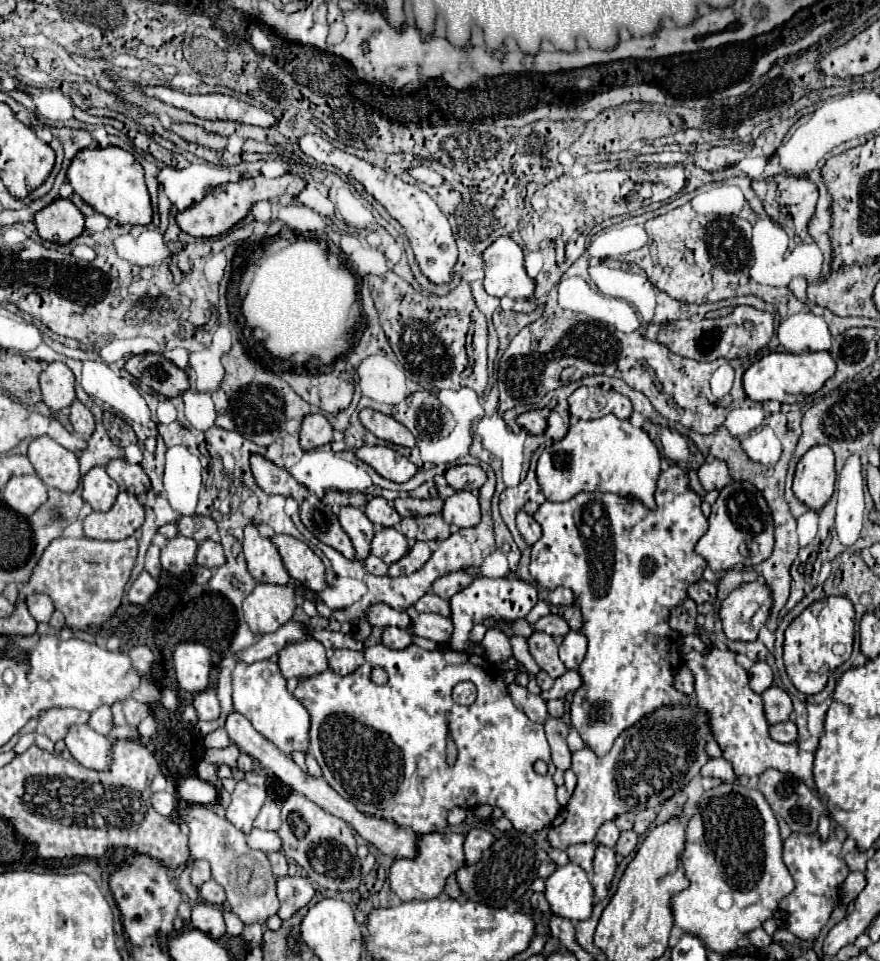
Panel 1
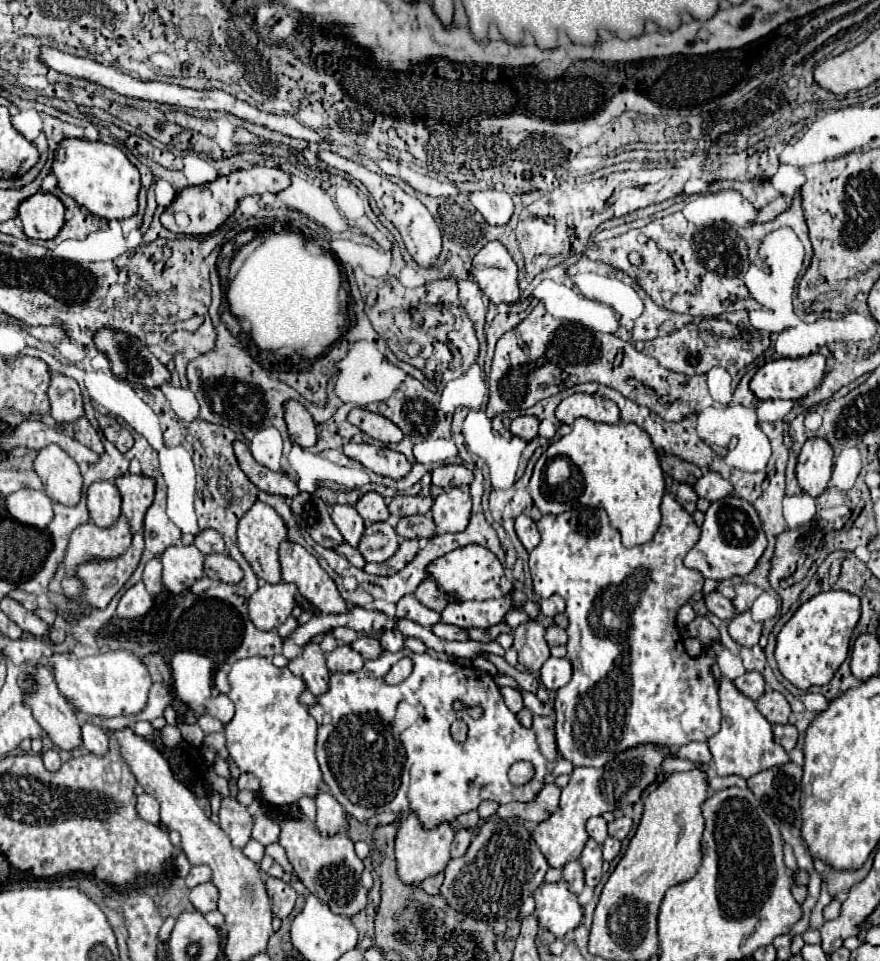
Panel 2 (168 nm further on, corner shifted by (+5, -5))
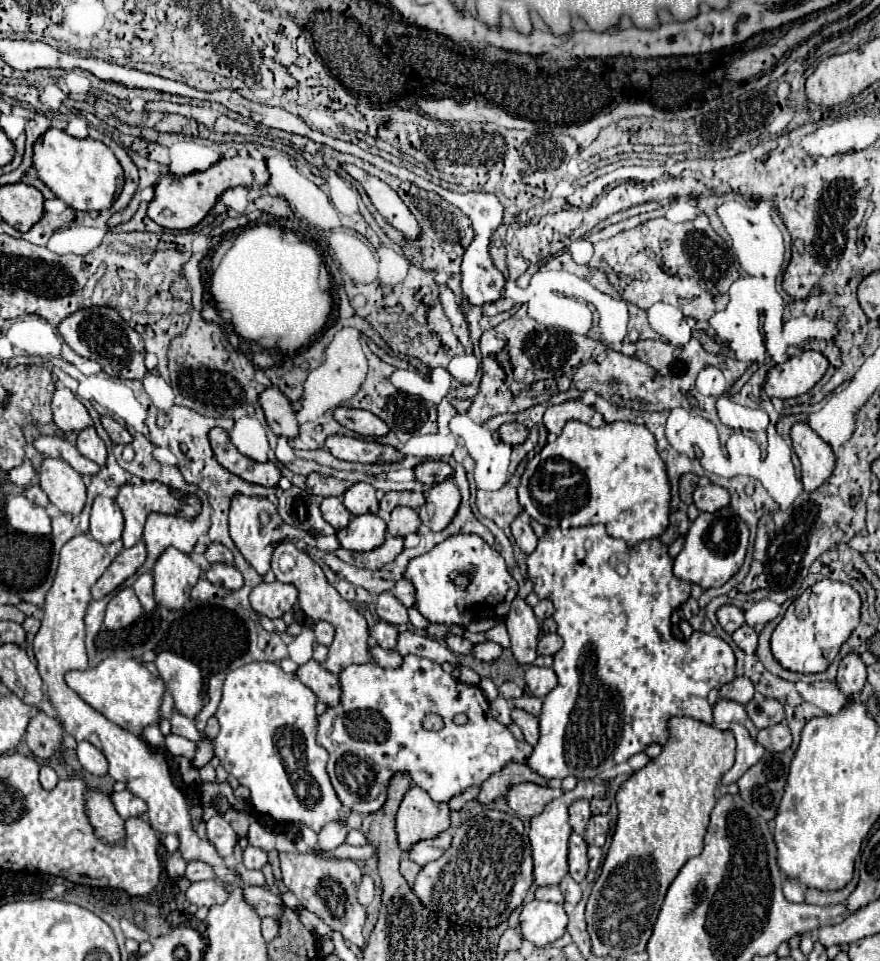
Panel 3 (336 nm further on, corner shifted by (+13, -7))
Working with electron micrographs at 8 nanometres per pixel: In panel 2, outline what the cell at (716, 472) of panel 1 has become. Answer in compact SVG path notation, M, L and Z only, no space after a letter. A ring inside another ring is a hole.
M709 472L705 476L701 476L695 484L695 492L699 498L705 498L709 502L717 502L721 498L725 498L727 494L733 492L733 486L717 472Z

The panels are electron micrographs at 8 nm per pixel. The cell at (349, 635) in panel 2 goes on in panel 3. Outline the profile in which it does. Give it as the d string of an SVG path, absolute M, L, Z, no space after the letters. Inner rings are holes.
M317 622L313 630L315 630L315 640L317 640L319 644L329 646L329 644L333 642L333 636L335 636L333 624L329 624L329 622Z

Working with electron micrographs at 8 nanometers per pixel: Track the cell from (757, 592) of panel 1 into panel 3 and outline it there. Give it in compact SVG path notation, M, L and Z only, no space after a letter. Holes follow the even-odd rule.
M741 626L731 634L733 642L745 652L745 654L753 654L757 648L757 632L751 626Z

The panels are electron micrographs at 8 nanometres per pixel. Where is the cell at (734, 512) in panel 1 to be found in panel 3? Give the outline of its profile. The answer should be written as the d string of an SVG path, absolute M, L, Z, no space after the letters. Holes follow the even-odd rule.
M729 506L713 514L701 512L697 520L691 522L683 550L675 558L673 574L691 584L699 584L703 590L723 586L743 566L747 544L749 544L749 526Z

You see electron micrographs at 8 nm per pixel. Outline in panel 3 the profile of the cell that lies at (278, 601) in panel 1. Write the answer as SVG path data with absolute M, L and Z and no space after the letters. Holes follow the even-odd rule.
M261 582L249 596L251 608L259 616L281 618L297 602L297 588L283 582Z

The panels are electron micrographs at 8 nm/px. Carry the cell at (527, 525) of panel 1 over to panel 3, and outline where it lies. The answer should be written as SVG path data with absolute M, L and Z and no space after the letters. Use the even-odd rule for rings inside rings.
M521 512L513 522L511 522L511 534L517 542L517 546L521 548L521 552L531 554L537 546L537 536L533 532L533 528L529 526L529 516L525 512Z

